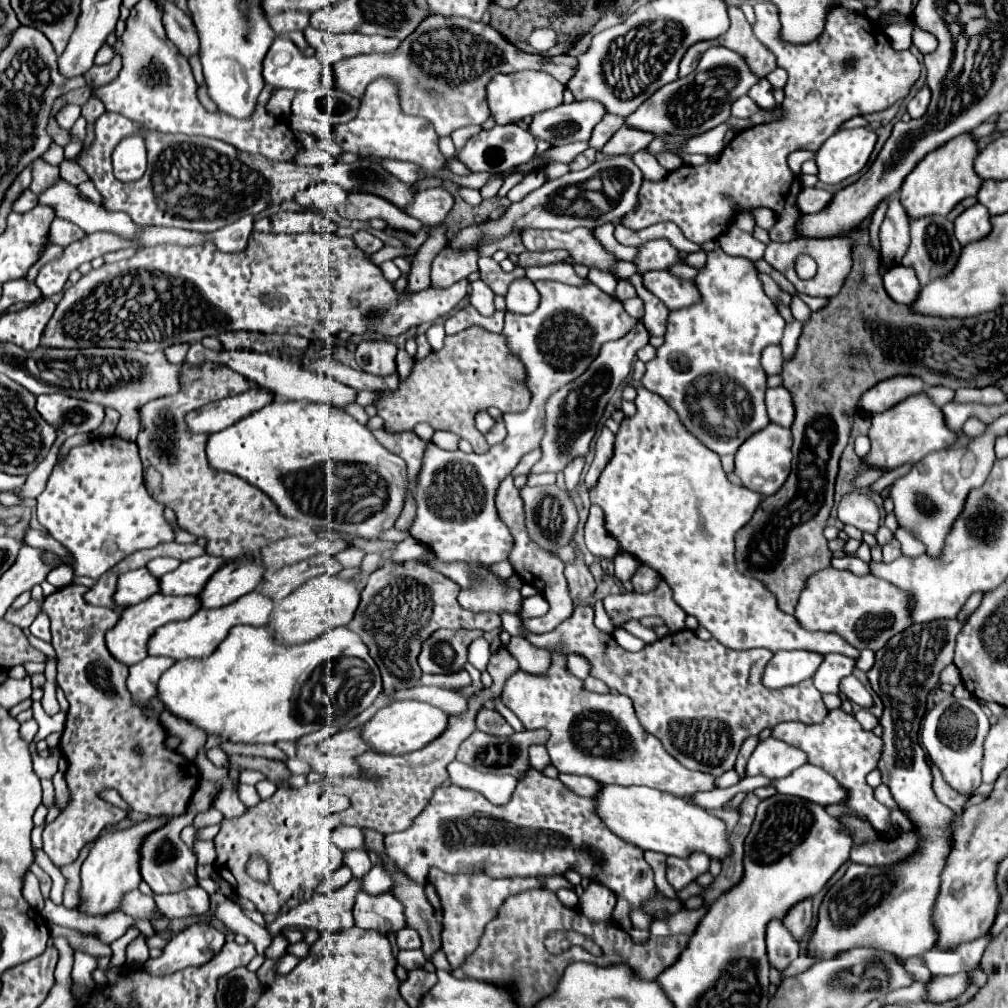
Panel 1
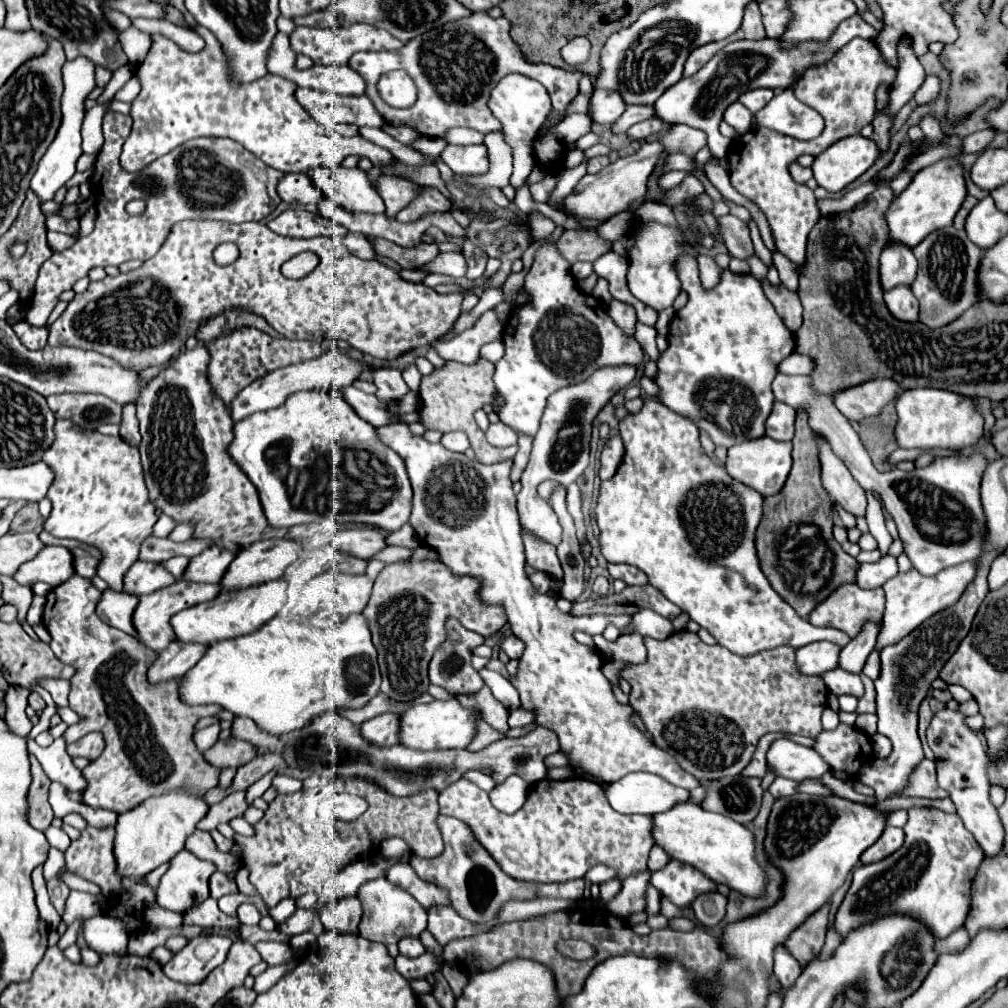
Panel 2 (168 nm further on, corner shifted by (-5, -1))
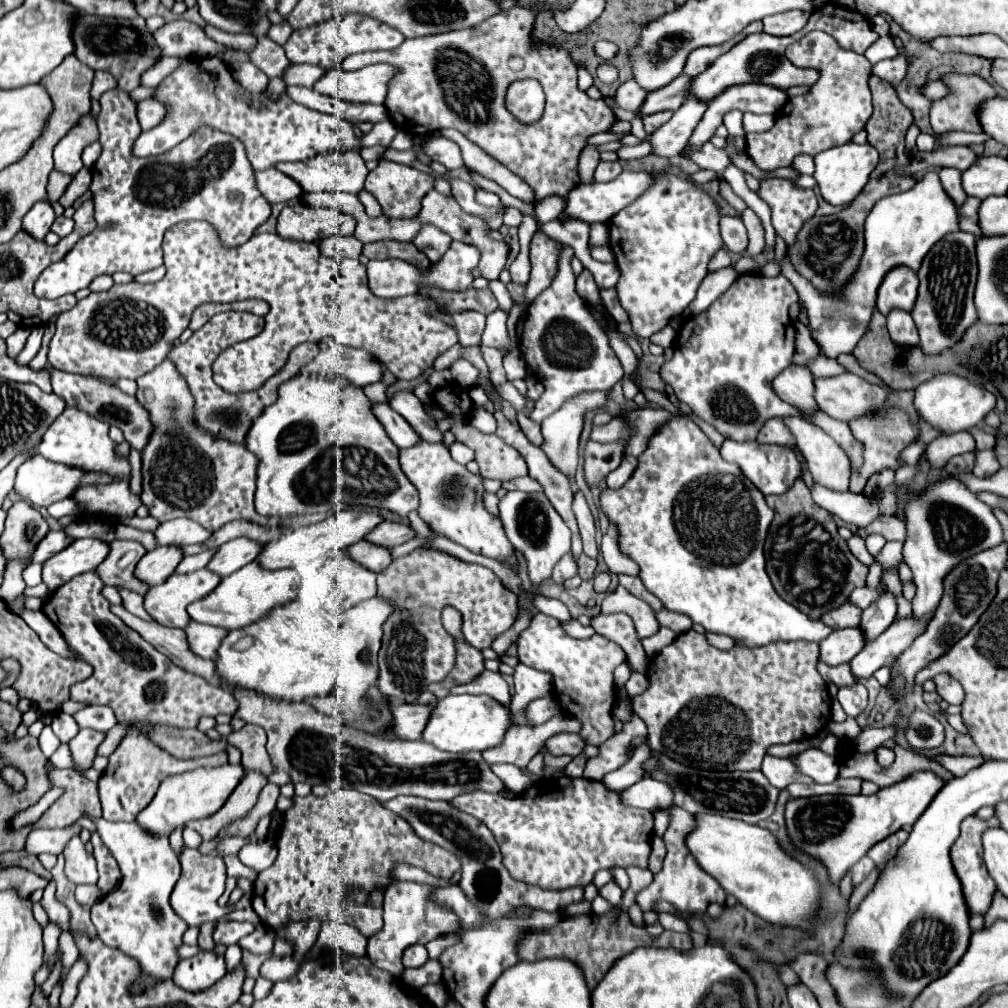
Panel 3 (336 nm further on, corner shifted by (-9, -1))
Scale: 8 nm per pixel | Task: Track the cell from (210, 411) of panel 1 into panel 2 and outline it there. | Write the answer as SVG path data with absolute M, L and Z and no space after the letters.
M332 346L330 350L326 350L322 356L306 360L302 364L292 364L280 370L270 372L268 376L264 376L262 380L256 380L256 384L250 384L248 388L244 388L236 400L232 402L232 420L238 422L242 418L246 418L248 414L260 412L260 410L272 410L280 404L284 404L284 400L298 392L298 390L332 390L332 388L346 388L352 382L356 382L362 374L362 366L356 358L348 356L346 352L342 352L338 346Z

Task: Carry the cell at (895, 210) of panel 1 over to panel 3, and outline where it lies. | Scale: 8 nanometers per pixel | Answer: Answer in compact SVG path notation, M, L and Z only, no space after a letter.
M896 266L884 276L878 288L876 304L882 314L888 314L892 308L912 310L916 302L916 290L918 290L916 272L908 266Z

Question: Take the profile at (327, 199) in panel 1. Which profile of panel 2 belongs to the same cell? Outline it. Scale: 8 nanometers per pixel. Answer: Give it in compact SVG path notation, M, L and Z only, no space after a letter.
M286 174L278 180L276 192L282 202L288 204L318 204L322 200L322 192L312 188L312 182L306 174Z

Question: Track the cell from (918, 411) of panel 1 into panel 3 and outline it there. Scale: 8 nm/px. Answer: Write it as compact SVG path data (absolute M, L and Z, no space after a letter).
M940 374L916 388L914 408L926 424L932 424L932 428L936 428L936 432L956 434L956 432L982 424L986 414L996 408L996 394L992 394L972 382L968 384L966 378L960 378L954 374Z

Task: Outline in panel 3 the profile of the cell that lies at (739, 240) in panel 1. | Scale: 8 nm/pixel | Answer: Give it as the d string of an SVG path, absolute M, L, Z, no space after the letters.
M720 216L720 234L728 252L744 252L748 246L748 230L738 216Z

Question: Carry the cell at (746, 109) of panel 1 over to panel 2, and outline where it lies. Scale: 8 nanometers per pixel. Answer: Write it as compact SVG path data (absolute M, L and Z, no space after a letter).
M730 104L724 112L724 122L728 122L734 130L736 130L736 136L742 136L750 130L750 118L752 114L748 112L748 108L744 108L742 104Z

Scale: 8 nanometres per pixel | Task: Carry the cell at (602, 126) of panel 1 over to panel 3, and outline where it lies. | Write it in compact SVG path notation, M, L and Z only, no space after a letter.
M682 74L680 78L676 78L674 82L670 82L668 86L650 92L644 100L644 104L640 106L642 116L646 114L656 114L662 110L678 110L680 104L688 98L688 84L690 84L690 76Z

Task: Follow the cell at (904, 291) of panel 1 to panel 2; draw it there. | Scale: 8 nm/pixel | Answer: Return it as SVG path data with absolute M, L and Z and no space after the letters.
M892 288L884 294L886 308L896 320L902 322L916 322L918 320L918 304L912 296L910 288Z

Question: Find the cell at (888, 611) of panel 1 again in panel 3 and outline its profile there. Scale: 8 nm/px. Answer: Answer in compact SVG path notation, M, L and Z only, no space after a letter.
M846 600L840 608L826 612L820 620L832 628L856 628L856 626L860 626L860 614L862 614L862 610L856 608L850 600Z

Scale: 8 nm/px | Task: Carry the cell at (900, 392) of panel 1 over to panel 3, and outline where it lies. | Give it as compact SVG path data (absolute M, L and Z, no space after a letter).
M852 372L832 378L816 378L816 402L822 412L836 420L856 420L876 414L888 400L884 386L872 384Z

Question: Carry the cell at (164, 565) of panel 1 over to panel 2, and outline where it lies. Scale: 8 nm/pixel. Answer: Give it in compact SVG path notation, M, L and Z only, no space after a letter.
M176 556L176 558L172 558L172 560L168 560L168 562L164 562L164 566L172 572L172 576L174 578L182 578L184 576L184 570L186 570L186 566L188 566L188 558L180 558L180 556Z

